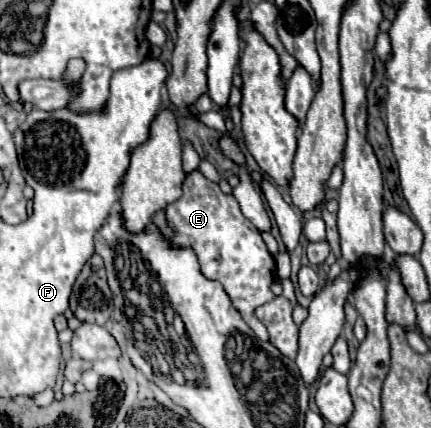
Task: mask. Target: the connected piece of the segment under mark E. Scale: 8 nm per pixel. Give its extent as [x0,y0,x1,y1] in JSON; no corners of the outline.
[166,170,274,340]

